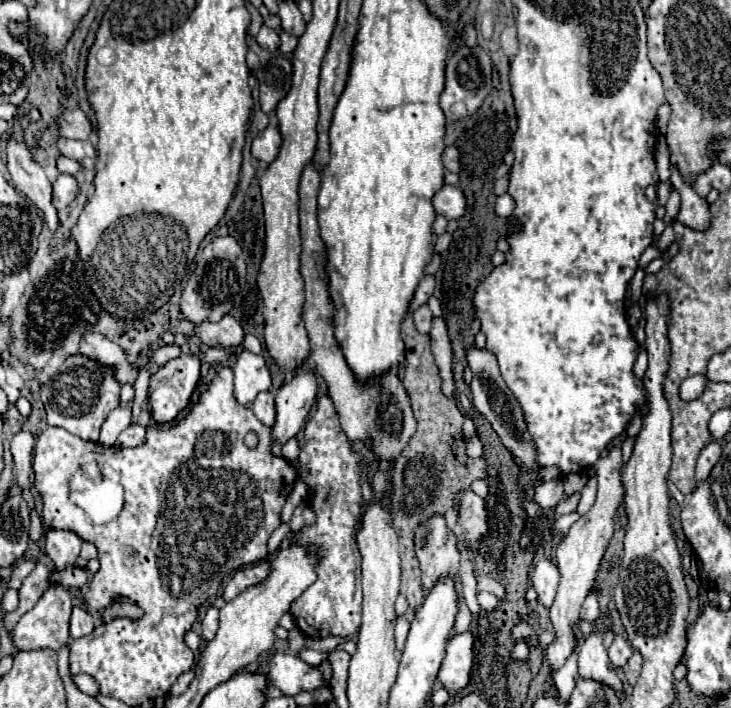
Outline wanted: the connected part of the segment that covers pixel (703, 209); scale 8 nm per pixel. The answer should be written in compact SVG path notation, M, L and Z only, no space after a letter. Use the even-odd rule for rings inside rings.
M671 164L671 184L673 188L679 190L681 194L681 210L679 210L679 220L694 230L706 230L711 224L711 212L709 204L699 198L691 186L687 186L677 170L677 166Z

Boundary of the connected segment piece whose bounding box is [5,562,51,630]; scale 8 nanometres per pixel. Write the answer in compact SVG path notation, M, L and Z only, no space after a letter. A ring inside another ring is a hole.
M37 562L35 568L33 568L33 572L23 580L23 586L21 586L21 590L19 590L19 608L17 608L15 612L7 614L7 618L5 618L7 630L13 630L13 626L17 624L17 620L19 620L27 610L31 610L31 608L37 604L37 600L41 598L41 594L51 586L51 582L49 582L49 572L51 572L51 568L49 568L47 564Z

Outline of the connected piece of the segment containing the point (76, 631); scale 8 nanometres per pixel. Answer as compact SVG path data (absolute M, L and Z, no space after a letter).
M75 606L73 614L71 614L71 638L81 638L93 632L93 618L89 616L89 612L85 608Z

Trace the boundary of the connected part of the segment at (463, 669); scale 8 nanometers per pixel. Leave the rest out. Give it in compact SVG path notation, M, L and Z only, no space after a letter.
M463 632L449 640L449 654L445 654L445 660L441 662L439 670L439 682L447 690L463 690L469 684L471 668L473 668L473 634Z

